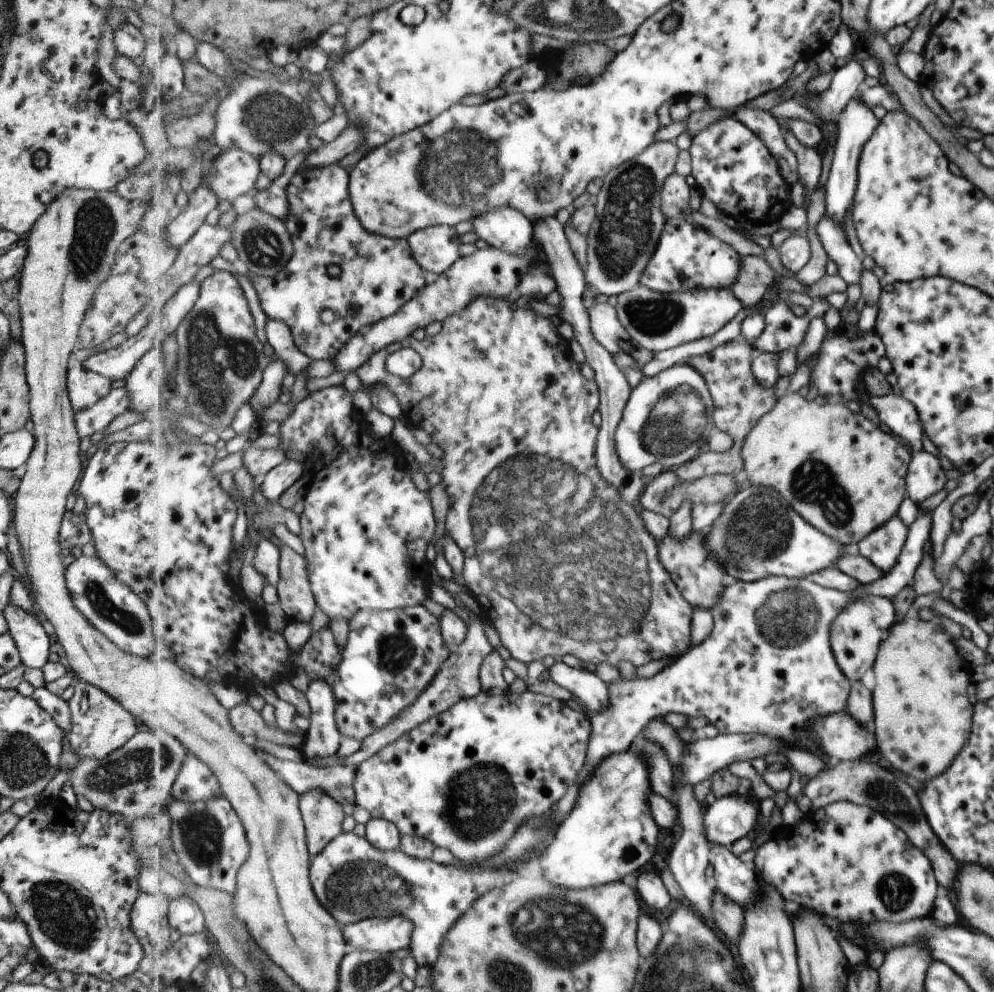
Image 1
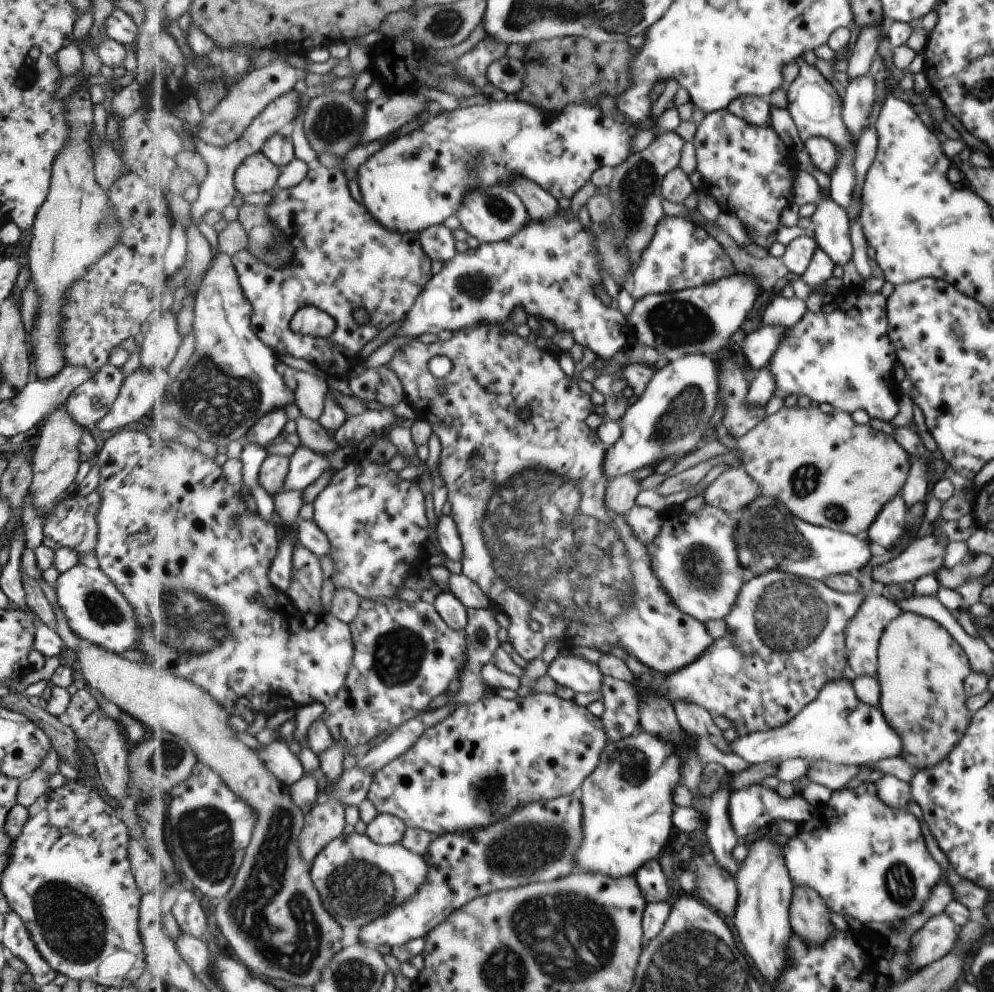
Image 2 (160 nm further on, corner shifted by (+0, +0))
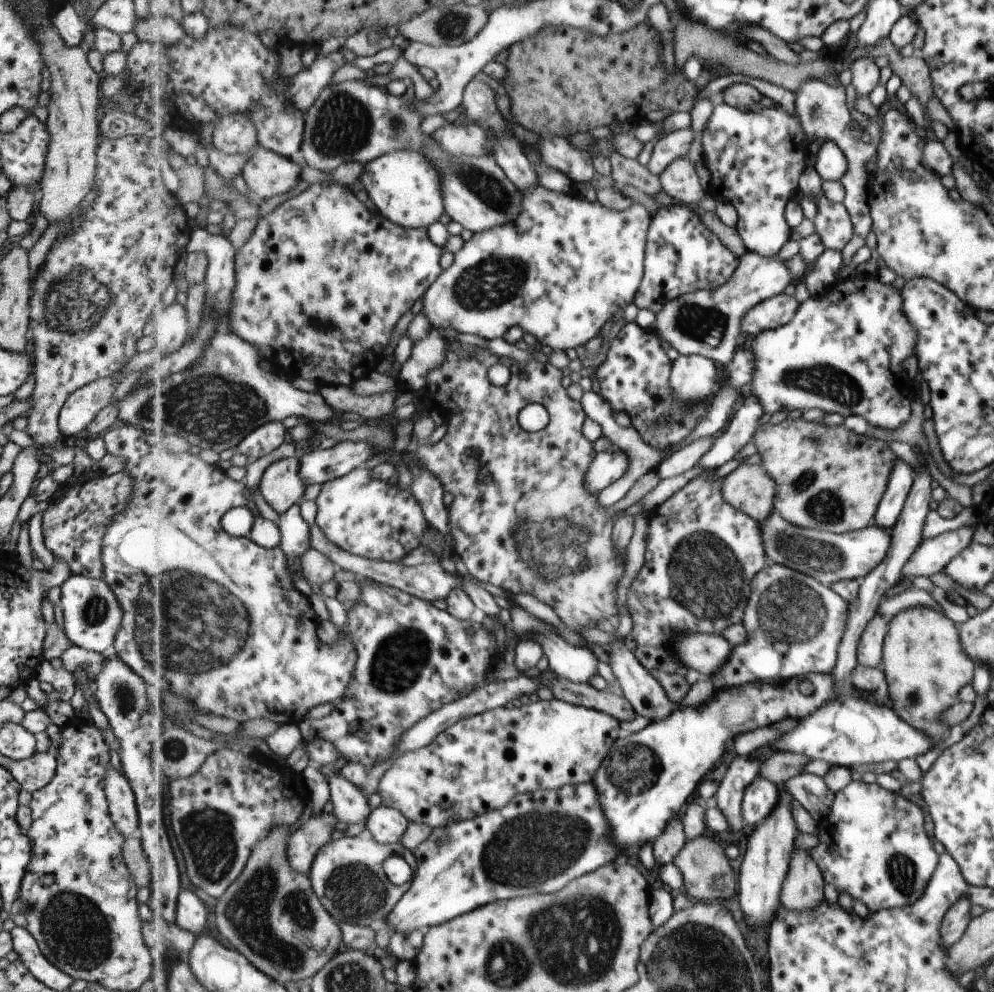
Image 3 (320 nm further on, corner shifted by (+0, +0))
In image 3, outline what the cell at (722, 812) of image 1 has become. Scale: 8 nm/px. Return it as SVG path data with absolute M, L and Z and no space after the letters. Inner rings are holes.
M761 776L748 785L742 802L746 824L755 827L763 822L778 807L780 791L772 780Z

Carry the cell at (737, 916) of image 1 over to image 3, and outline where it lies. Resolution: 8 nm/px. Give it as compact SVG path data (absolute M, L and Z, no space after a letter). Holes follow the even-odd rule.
M701 835L693 840L688 840L685 846L679 851L674 864L680 869L683 876L683 892L692 901L721 901L731 898L737 888L735 872L729 862L726 849L723 850L712 837Z

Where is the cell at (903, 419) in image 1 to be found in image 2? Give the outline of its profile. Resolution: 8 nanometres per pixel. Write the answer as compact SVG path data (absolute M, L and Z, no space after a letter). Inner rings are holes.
M842 286L833 294L835 308L831 312L811 312L786 330L775 354L768 364L776 380L775 396L782 400L793 396L807 396L817 404L829 404L835 411L851 413L857 408L865 410L869 418L883 422L897 420L901 416L901 396L898 383L893 379L893 368L899 362L895 345L888 332L887 298L879 292L867 293L861 287Z

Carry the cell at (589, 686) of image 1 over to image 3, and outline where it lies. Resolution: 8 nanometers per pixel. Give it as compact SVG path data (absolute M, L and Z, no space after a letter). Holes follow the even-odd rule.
M503 589L506 598L511 603L512 621L510 622L509 629L512 630L515 640L515 648L521 640L533 639L537 641L544 650L546 658L549 660L549 666L553 669L557 676L561 679L567 679L574 683L585 684L598 674L597 656L588 650L587 647L579 647L565 642L565 638L561 638L561 634L557 632L556 627L552 623L548 623L542 616L531 614L525 610L517 601L514 600L513 591Z

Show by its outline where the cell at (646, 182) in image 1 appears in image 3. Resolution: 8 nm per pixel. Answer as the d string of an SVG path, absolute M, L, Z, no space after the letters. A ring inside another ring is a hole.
M684 128L665 135L655 145L651 158L646 165L652 174L661 176L674 161L688 156L688 152L695 140L694 131Z

